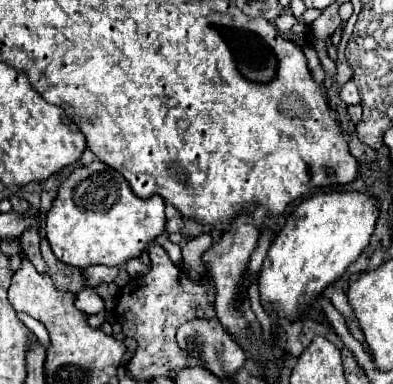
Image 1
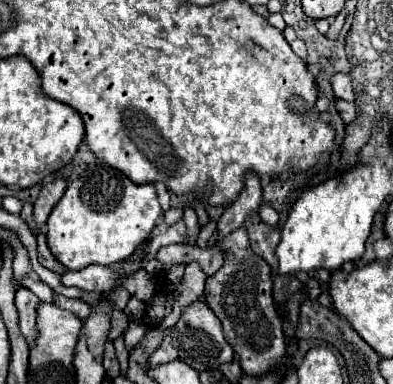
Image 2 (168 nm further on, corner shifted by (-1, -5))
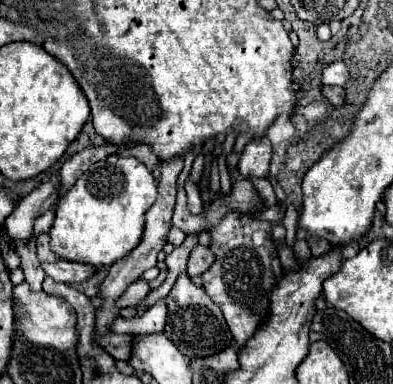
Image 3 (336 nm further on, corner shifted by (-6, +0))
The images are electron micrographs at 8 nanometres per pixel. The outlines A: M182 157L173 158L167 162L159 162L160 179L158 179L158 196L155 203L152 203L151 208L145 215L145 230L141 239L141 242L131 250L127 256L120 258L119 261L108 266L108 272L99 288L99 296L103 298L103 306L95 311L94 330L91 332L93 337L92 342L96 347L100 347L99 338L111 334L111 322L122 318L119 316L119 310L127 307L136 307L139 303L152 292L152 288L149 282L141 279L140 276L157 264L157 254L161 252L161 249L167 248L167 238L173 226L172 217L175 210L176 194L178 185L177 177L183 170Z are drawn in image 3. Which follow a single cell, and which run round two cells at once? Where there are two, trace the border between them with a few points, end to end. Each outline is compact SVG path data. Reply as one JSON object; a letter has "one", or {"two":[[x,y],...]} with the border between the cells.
{"A":{"two":[[140,278],[136,279],[116,300],[115,304],[120,309]]}}

